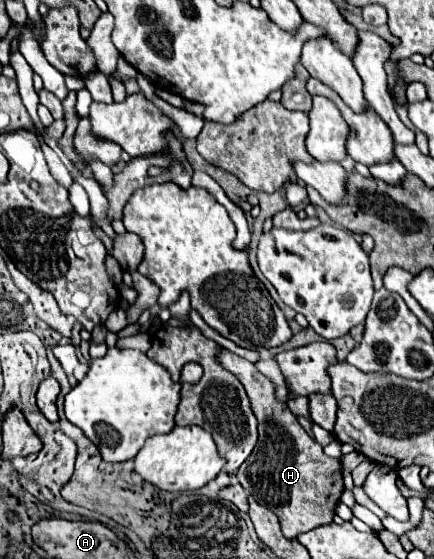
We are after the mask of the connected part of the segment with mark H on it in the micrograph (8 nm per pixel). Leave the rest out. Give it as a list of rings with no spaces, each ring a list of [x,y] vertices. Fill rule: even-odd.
[[[227,349],[221,351],[219,361],[225,369],[241,379],[259,423],[259,441],[255,451],[237,471],[237,479],[243,489],[279,517],[283,535],[287,539],[295,539],[299,533],[331,523],[343,493],[341,463],[323,453],[323,447],[311,435],[307,435],[297,417],[289,411],[287,403],[277,401],[273,381],[259,373],[253,363]]]

